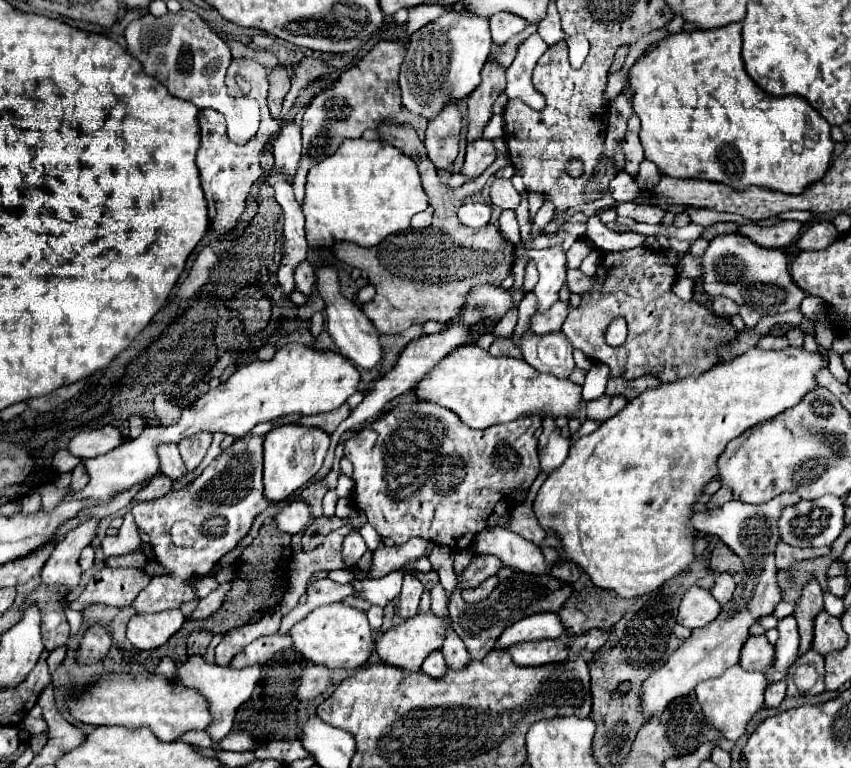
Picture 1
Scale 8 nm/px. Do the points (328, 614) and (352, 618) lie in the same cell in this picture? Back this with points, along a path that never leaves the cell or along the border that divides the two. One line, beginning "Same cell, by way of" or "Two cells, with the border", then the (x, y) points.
Same cell, by way of (340, 612)

